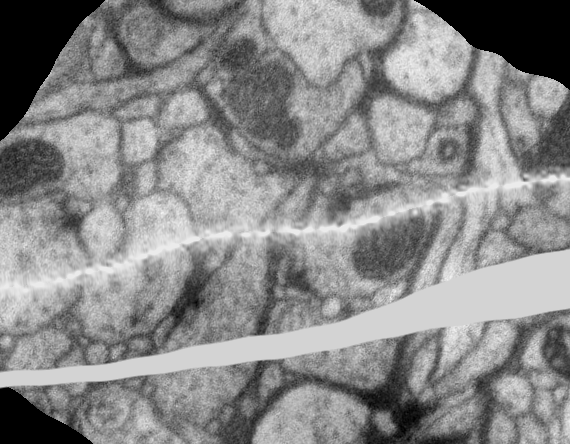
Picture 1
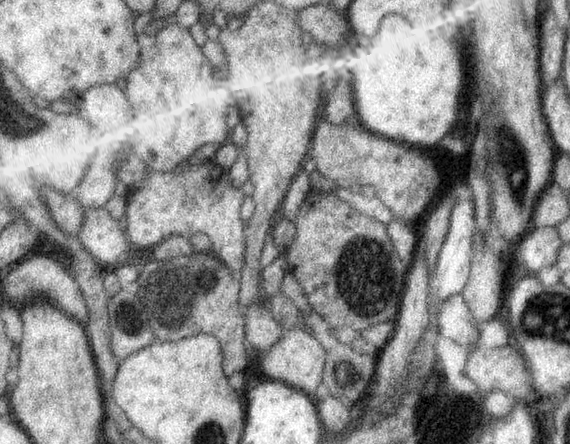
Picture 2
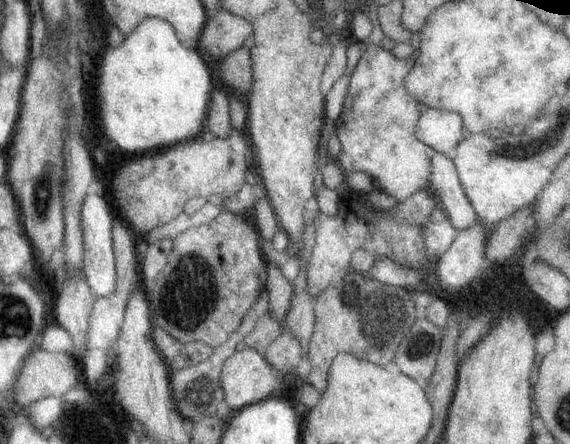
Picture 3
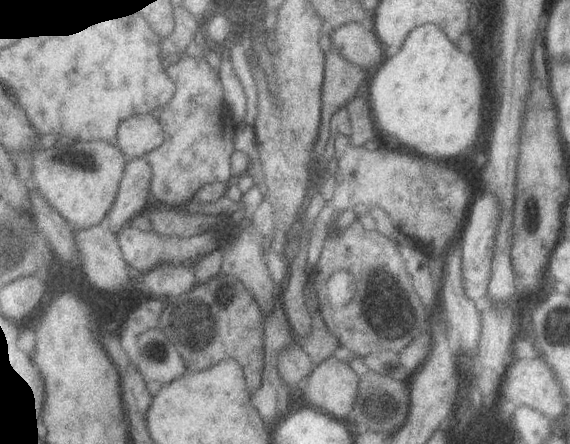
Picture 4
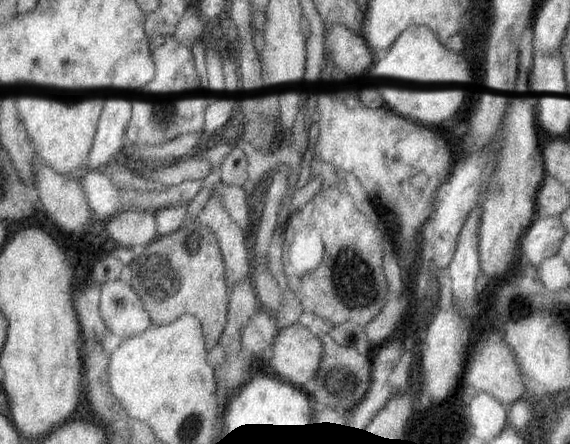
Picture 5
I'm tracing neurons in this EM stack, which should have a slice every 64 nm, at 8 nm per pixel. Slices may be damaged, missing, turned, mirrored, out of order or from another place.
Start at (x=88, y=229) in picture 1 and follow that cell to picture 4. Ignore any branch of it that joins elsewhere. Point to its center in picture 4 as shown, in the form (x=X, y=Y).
(x=139, y=136)

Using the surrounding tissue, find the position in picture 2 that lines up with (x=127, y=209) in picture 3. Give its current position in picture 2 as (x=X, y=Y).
(x=431, y=201)

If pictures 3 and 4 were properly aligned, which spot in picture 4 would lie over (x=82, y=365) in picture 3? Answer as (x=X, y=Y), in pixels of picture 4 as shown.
(x=491, y=373)

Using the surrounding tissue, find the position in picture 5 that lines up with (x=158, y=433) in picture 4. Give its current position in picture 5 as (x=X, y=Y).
(x=112, y=388)

